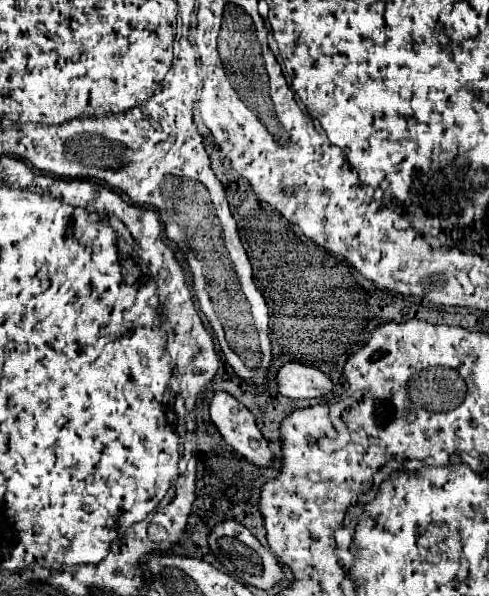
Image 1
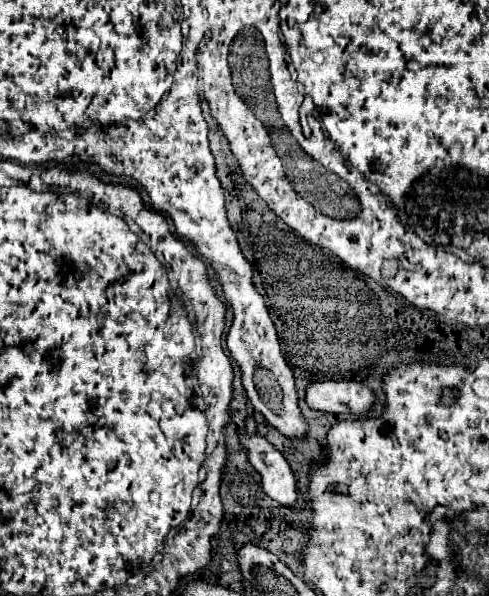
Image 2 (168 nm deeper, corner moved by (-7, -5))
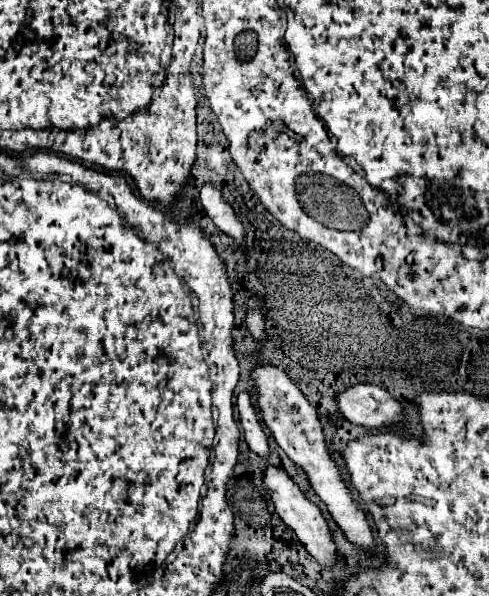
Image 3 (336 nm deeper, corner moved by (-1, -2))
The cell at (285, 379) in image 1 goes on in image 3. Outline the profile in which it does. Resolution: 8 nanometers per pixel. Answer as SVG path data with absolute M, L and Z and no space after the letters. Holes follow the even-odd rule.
M352 385L344 391L338 391L334 401L338 413L356 425L382 427L402 421L402 405L390 397L388 391L376 385Z

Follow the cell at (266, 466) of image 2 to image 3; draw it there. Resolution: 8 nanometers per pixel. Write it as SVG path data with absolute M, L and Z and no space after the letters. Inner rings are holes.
M272 463L266 465L266 469L264 469L264 487L266 487L268 495L270 495L270 501L272 501L274 509L276 509L276 513L280 515L280 519L282 519L290 529L294 529L294 533L298 535L298 539L306 545L308 553L310 553L320 565L332 565L334 559L336 559L336 545L334 545L334 541L332 541L332 537L330 537L328 523L324 521L320 509L318 509L312 501L308 501L308 499L304 497L304 493L298 489L298 485L296 485L296 483L288 477L288 473L286 473L282 467L278 467L278 465L272 465Z

